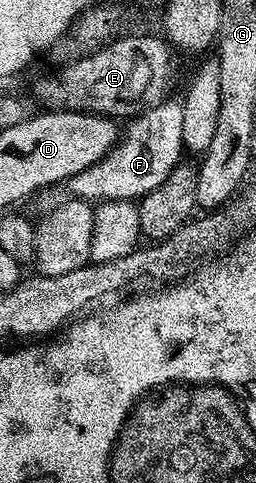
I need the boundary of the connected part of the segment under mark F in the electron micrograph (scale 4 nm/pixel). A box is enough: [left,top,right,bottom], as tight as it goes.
[67,97,183,204]

